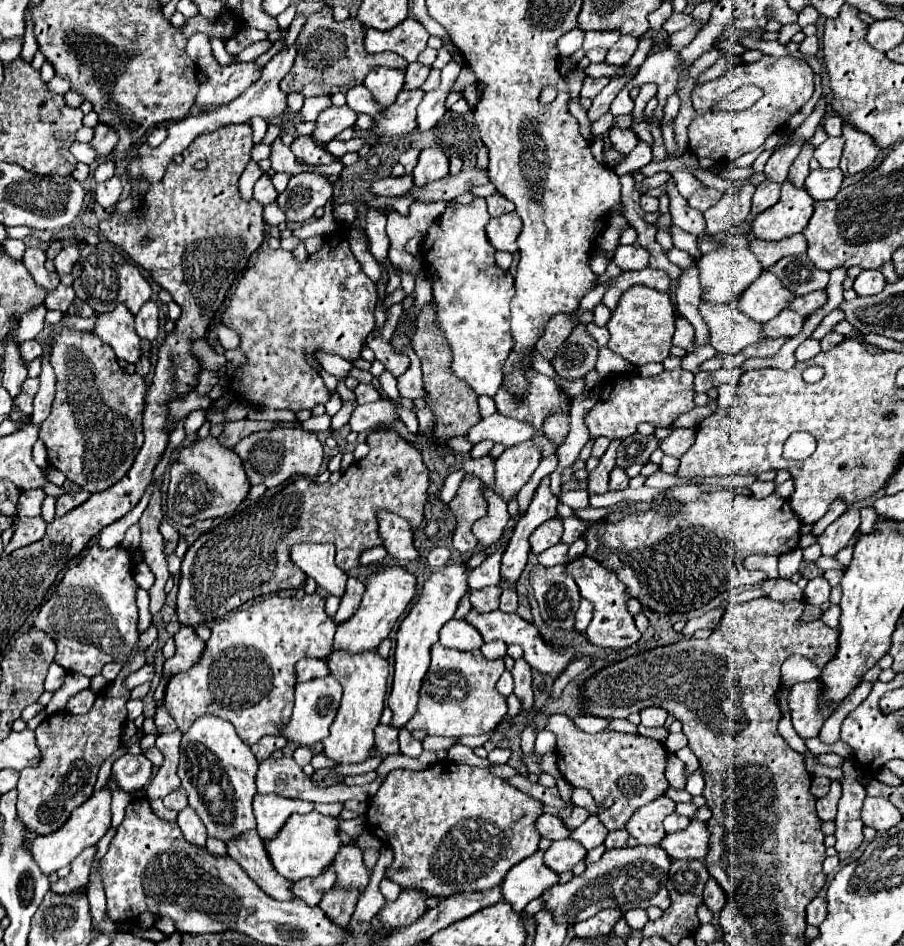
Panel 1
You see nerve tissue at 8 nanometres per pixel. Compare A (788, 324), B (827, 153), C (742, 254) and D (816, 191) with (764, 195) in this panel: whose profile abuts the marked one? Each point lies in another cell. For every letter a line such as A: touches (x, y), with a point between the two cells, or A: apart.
A: apart
B: apart
C: apart
D: apart

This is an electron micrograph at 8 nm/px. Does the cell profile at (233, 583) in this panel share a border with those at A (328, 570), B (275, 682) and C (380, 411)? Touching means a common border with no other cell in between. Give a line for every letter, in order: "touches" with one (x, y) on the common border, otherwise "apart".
A: touches (317, 543)
B: touches (190, 665)
C: touches (377, 429)

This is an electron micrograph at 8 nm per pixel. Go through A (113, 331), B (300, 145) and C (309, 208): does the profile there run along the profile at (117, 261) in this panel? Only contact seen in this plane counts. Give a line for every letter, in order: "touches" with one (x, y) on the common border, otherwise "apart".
A: touches (117, 306)
B: apart
C: apart

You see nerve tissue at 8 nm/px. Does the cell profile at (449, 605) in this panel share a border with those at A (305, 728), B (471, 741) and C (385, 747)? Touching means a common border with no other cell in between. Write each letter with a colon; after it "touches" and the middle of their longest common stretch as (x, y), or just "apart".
A: apart
B: apart
C: touches (393, 727)

